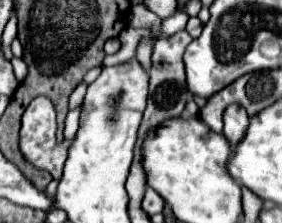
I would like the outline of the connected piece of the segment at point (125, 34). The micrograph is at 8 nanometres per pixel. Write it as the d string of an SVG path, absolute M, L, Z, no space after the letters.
M126 28L120 32L120 40L122 40L122 48L118 54L114 56L106 56L104 58L104 66L114 66L114 64L120 64L120 62L126 62L130 60L134 54L136 54L136 48L140 44L142 38L150 36L150 30L146 28Z

